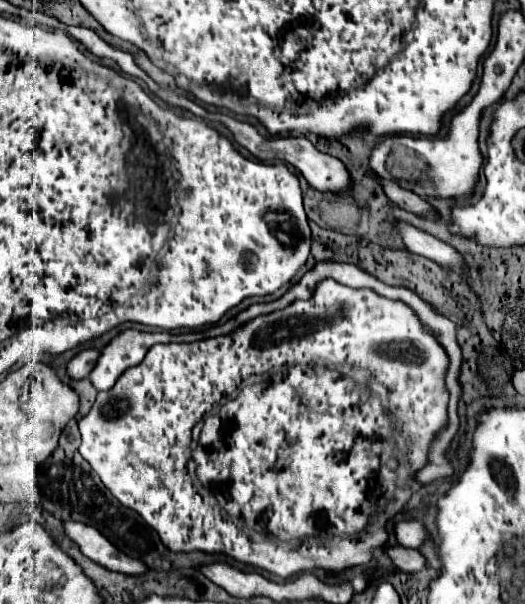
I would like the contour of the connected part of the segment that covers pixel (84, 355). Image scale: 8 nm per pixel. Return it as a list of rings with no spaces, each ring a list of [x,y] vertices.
[[[82,350],[78,356],[74,356],[68,366],[66,366],[66,374],[68,378],[72,380],[82,380],[82,378],[88,378],[88,374],[92,372],[96,360],[98,360],[100,352],[98,350]]]

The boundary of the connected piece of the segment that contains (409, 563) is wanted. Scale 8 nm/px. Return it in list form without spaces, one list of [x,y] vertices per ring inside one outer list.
[[[390,546],[390,548],[386,548],[386,556],[402,572],[418,572],[424,568],[424,558],[418,554],[418,550],[412,550],[412,548]]]

